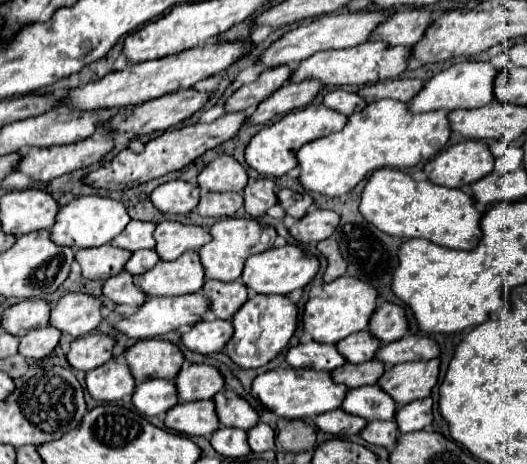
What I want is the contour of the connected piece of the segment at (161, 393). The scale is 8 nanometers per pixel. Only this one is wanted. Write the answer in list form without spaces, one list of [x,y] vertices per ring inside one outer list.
[[[148,380],[136,386],[132,396],[136,408],[146,416],[160,416],[166,414],[172,406],[176,406],[178,394],[176,394],[176,382],[174,380]]]

